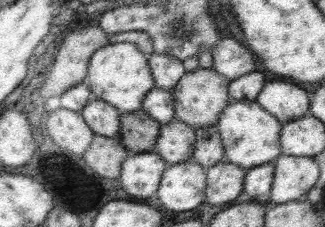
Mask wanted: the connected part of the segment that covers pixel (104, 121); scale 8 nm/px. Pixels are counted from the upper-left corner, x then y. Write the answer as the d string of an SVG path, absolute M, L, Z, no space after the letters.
M91 98L80 111L94 133L104 137L119 136L121 112L112 104L101 99Z

